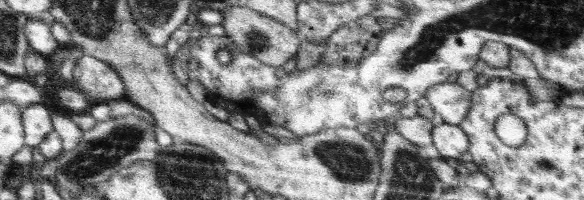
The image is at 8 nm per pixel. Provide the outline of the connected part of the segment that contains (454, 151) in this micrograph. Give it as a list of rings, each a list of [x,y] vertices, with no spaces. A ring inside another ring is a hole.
[[[437,120],[431,131],[434,147],[441,155],[441,159],[460,157],[468,150],[469,139],[466,132],[456,124]]]

